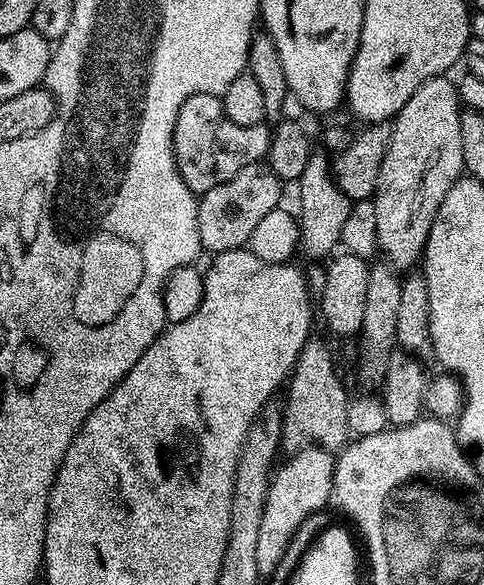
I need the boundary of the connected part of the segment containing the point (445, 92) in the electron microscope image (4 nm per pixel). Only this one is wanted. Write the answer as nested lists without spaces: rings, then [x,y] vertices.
[[[442,76],[427,80],[418,88],[415,96],[411,96],[411,100],[403,104],[396,118],[392,119],[393,135],[383,156],[383,168],[379,168],[377,187],[373,189],[371,200],[375,204],[377,245],[384,261],[392,264],[399,272],[412,271],[416,267],[413,265],[422,261],[427,236],[439,212],[439,204],[443,204],[443,196],[447,196],[447,192],[462,177],[465,169],[461,131],[463,106],[459,101],[458,87],[447,79],[448,77]]]

